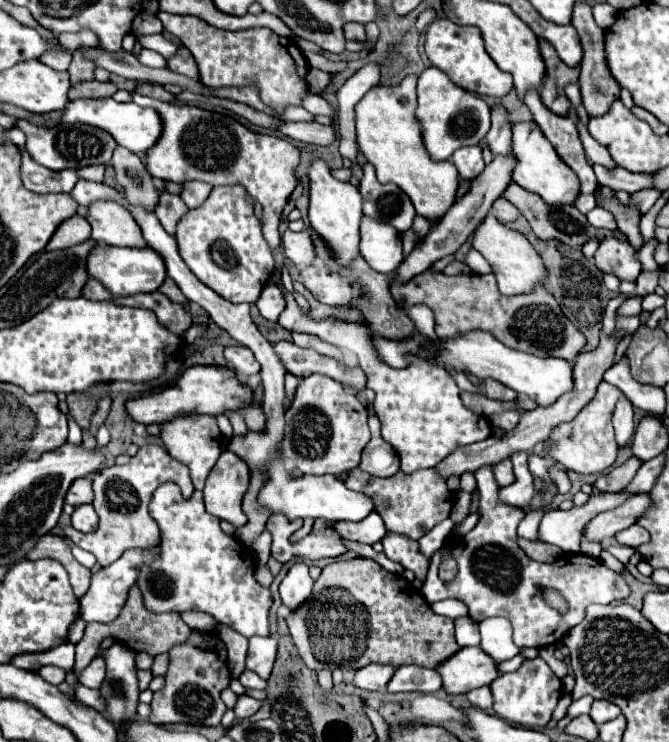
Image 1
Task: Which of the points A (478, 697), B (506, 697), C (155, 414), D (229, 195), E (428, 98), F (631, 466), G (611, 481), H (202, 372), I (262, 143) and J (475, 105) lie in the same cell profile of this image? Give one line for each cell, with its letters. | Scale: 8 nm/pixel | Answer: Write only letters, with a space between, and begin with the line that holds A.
A
B
C H
D
E J
F G
I

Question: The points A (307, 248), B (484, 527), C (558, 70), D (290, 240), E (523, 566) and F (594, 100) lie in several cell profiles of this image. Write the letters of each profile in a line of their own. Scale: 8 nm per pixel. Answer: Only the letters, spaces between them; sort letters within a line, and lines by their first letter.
A D
B E
C
F

